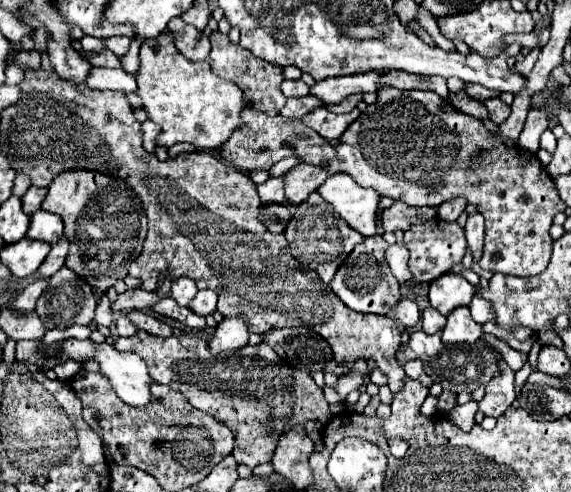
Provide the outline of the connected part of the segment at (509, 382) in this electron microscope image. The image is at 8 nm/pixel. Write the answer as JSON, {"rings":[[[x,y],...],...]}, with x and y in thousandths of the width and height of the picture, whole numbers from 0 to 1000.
{"rings":[[[839,689],[832,701],[860,713],[860,717],[867,717],[867,722],[874,722],[874,726],[870,726],[870,734],[874,734],[874,766],[863,766],[863,770],[856,774],[856,783],[853,783],[853,803],[849,803],[849,811],[839,819],[839,831],[842,831],[849,843],[856,843],[856,848],[874,848],[874,843],[881,843],[884,831],[902,815],[902,783],[898,783],[898,778],[902,778],[902,754],[884,738],[884,730],[877,726],[877,717],[874,717],[870,709],[863,709],[853,693]]]}

